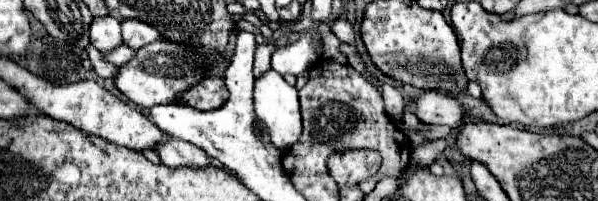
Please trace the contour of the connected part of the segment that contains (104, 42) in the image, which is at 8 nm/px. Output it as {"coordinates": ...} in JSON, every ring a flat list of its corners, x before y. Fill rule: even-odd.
{"coordinates":[[113,16,93,18,93,22,91,22,91,44,103,54,119,48,123,44,121,22]]}

